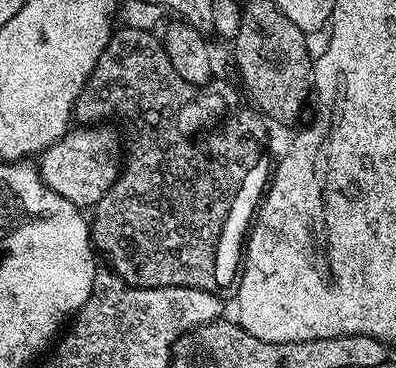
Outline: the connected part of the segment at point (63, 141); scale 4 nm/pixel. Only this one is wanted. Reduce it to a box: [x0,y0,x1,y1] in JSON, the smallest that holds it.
[38,124,122,208]

